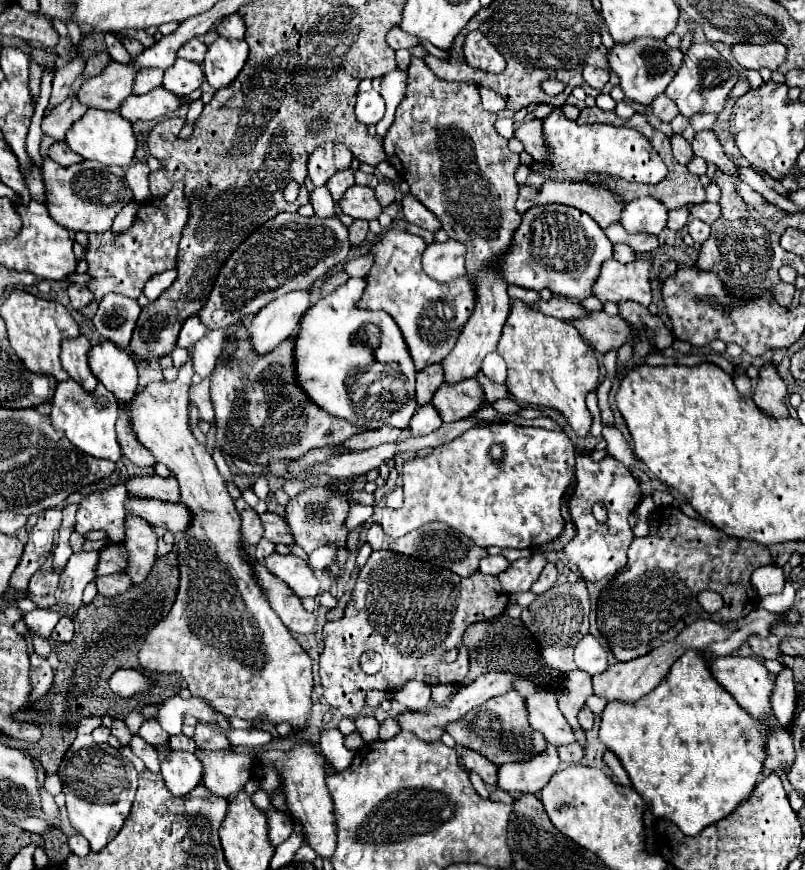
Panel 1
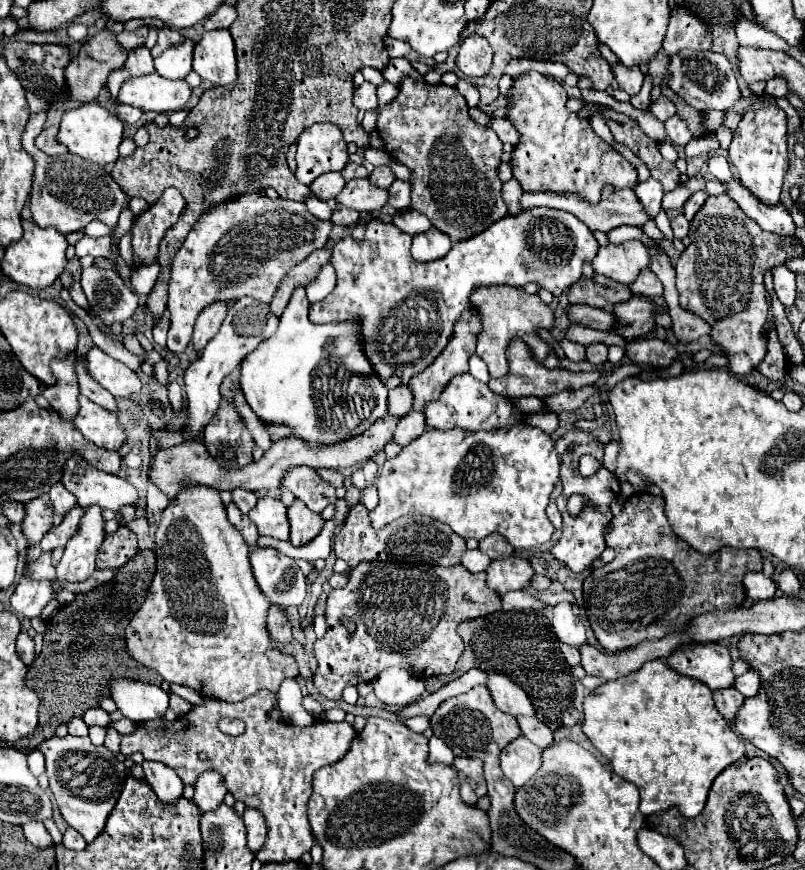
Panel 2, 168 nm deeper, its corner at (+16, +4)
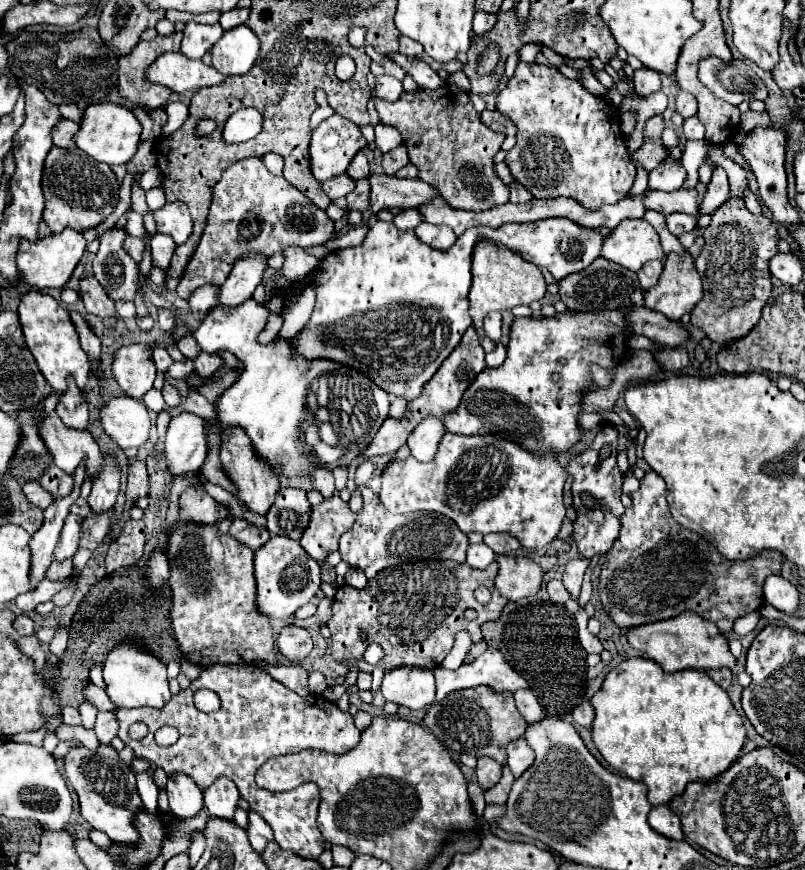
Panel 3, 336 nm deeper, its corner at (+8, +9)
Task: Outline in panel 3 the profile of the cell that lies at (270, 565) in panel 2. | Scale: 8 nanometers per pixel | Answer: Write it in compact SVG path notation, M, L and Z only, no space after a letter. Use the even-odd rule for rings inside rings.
M274 536L262 548L258 548L254 552L254 566L258 586L258 612L264 616L286 618L294 614L302 604L314 598L322 584L318 562L304 552L300 542L290 540L286 536Z

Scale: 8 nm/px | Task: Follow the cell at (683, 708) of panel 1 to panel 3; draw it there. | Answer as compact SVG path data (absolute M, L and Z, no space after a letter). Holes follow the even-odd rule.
M628 658L610 670L590 702L596 710L592 724L596 748L620 774L648 786L652 806L682 794L688 782L716 782L736 762L746 742L746 728L728 692L702 670L666 674L650 658Z

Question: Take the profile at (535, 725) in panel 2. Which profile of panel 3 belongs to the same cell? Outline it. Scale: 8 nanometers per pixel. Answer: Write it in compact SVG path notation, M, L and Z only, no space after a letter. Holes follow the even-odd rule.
M518 690L518 692L514 694L514 698L516 698L516 708L518 708L518 712L522 714L522 718L524 718L528 724L536 724L536 722L540 722L540 720L546 716L544 710L542 710L542 706L538 704L536 696L534 696L530 690Z

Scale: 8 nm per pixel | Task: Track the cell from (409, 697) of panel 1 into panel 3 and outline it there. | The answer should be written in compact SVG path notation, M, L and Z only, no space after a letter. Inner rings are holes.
M394 668L384 674L382 694L386 700L418 710L434 702L434 674L424 668Z

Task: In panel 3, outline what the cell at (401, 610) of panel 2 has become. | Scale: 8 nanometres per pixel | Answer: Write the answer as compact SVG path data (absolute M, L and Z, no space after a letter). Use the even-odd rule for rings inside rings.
M430 560L414 564L398 564L392 568L380 570L366 588L356 590L352 586L340 586L332 600L332 618L330 628L330 654L346 670L372 672L372 666L360 668L362 656L368 644L376 642L384 650L384 658L376 668L392 670L400 666L428 668L434 670L442 664L446 654L452 650L458 632L468 632L472 642L480 642L482 622L496 620L508 600L500 596L494 588L494 576L498 564L490 564L486 570L476 570L468 564L448 562L448 560ZM478 586L486 586L492 592L492 600L482 606L474 600L472 592ZM464 610L474 610L476 618L468 620ZM360 632L366 632L366 640L360 640Z

